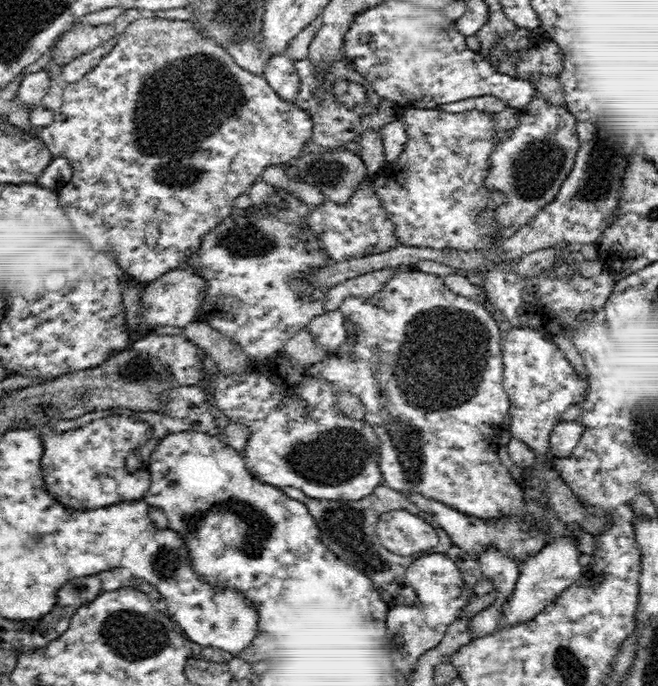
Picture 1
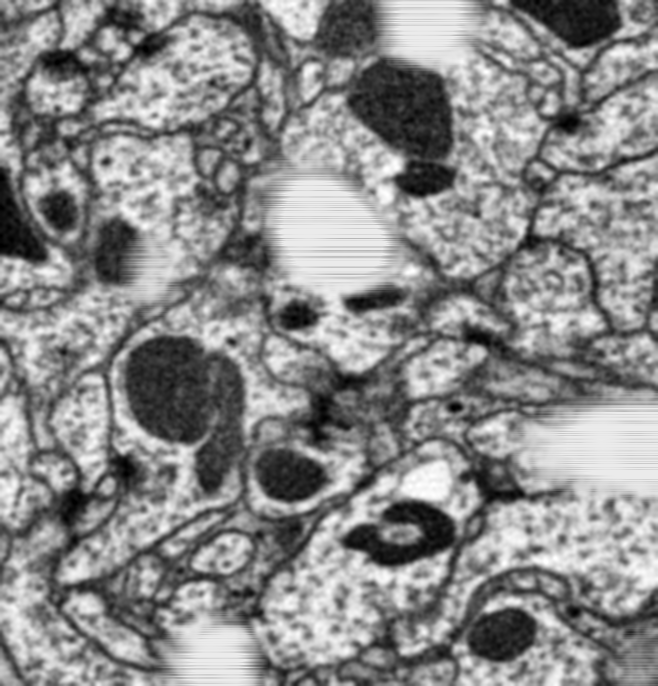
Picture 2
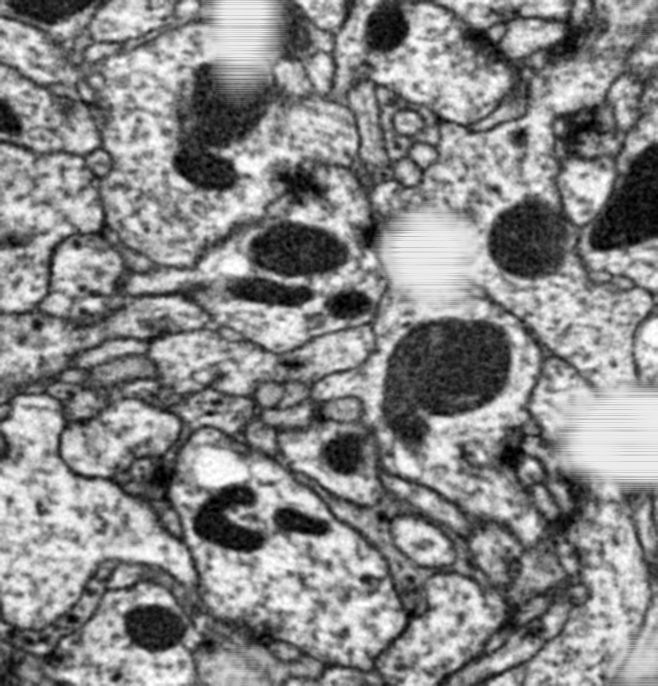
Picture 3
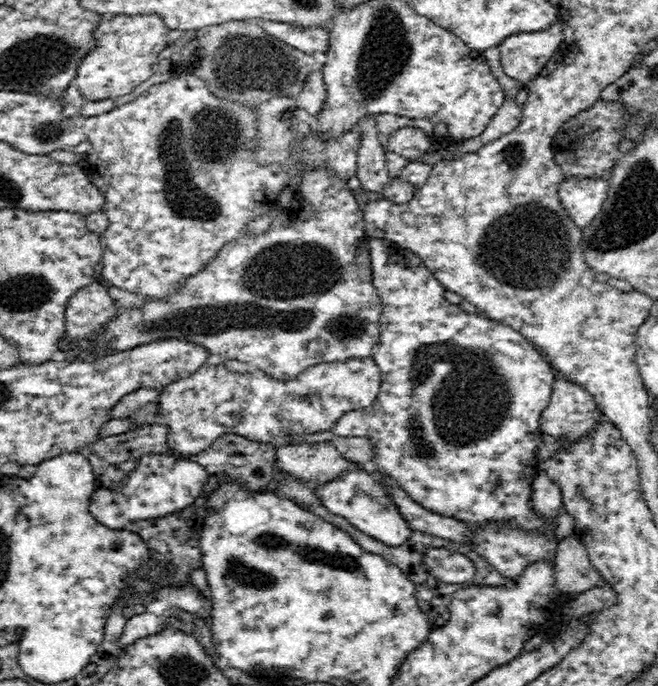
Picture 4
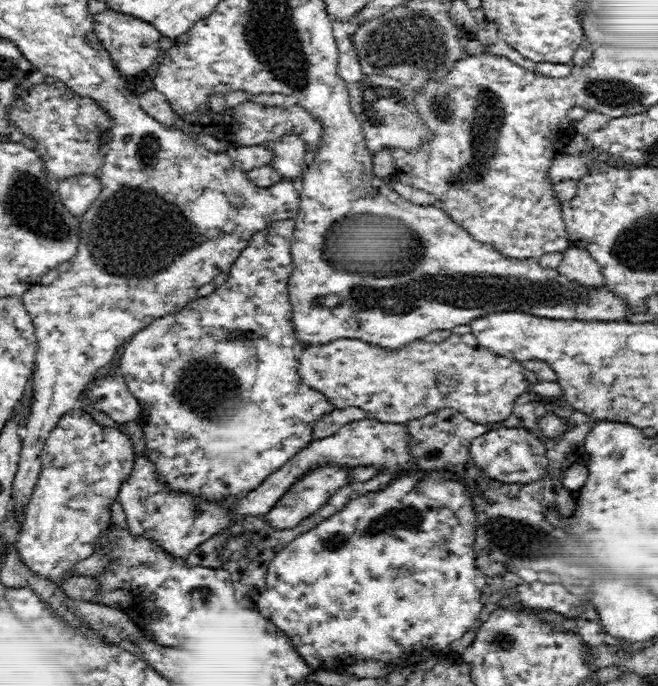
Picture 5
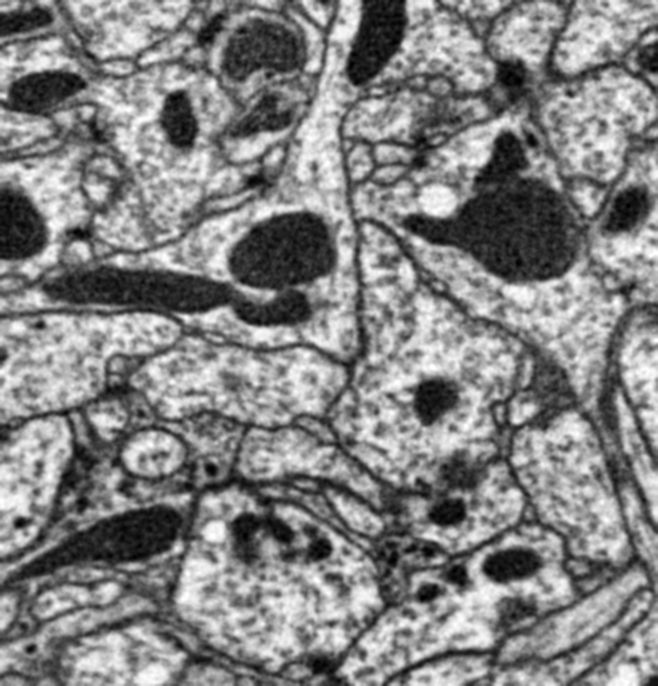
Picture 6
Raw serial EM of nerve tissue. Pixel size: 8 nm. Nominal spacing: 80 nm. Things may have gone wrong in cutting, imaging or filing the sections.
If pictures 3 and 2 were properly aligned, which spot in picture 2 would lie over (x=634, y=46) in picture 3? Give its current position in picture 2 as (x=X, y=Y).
(x=4, y=58)

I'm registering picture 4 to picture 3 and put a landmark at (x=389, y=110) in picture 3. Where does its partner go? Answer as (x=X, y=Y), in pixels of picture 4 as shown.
(x=391, y=132)

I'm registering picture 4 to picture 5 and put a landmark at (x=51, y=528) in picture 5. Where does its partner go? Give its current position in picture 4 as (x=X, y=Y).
(x=630, y=535)

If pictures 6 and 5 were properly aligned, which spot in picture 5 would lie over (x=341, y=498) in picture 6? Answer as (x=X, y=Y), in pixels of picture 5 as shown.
(x=312, y=492)

